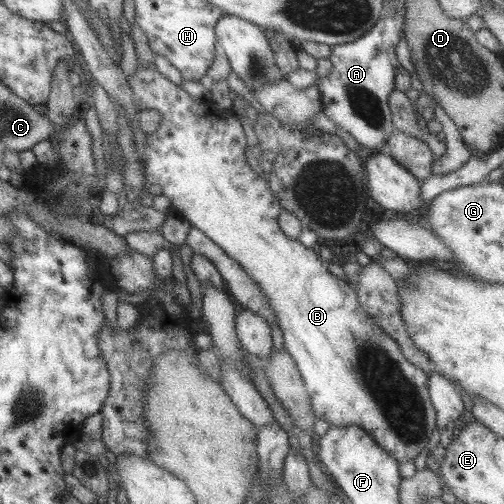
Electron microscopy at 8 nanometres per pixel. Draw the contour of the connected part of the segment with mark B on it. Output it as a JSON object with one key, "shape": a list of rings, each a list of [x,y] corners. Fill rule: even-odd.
{"shape":[[[137,62],[137,67],[133,75],[127,75],[127,82],[129,88],[133,92],[133,100],[137,104],[139,111],[142,110],[157,110],[161,114],[161,121],[155,131],[153,131],[147,139],[145,139],[145,147],[143,147],[143,156],[145,156],[144,178],[150,184],[157,184],[161,188],[161,192],[171,202],[172,213],[178,214],[181,218],[185,218],[190,226],[195,226],[197,230],[201,230],[202,234],[213,242],[231,261],[234,261],[244,272],[249,276],[249,279],[257,286],[261,292],[264,300],[269,304],[270,310],[276,315],[278,321],[278,328],[282,332],[283,348],[291,355],[293,362],[297,366],[297,371],[300,373],[303,385],[309,392],[312,410],[317,419],[324,420],[329,425],[333,426],[347,426],[355,425],[367,431],[371,435],[371,439],[387,451],[393,459],[397,460],[397,464],[405,462],[414,458],[425,448],[427,440],[431,431],[436,426],[435,411],[430,401],[428,393],[428,376],[426,376],[420,368],[407,361],[403,356],[397,342],[393,340],[385,331],[377,325],[373,318],[369,317],[363,311],[356,299],[356,289],[351,288],[343,280],[338,280],[327,271],[326,265],[322,263],[319,258],[313,253],[310,248],[305,248],[297,239],[289,239],[283,235],[281,229],[278,227],[278,214],[282,211],[281,205],[269,186],[267,180],[263,176],[259,176],[257,172],[251,170],[251,166],[247,164],[245,150],[247,146],[245,143],[245,135],[243,135],[243,128],[239,124],[239,118],[235,118],[233,109],[219,109],[215,103],[207,99],[197,99],[191,97],[187,92],[183,91],[181,87],[176,86],[169,81],[165,76],[161,75],[153,63],[141,65]]]}

